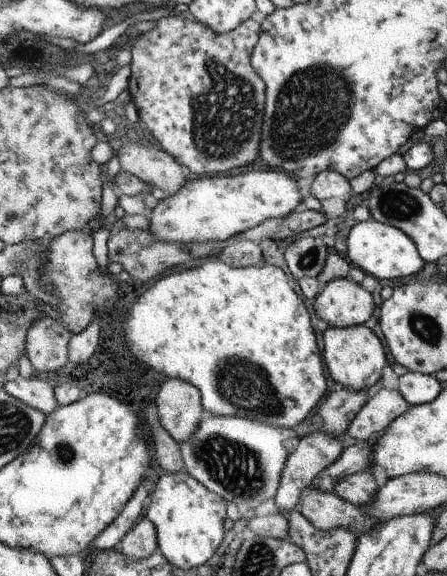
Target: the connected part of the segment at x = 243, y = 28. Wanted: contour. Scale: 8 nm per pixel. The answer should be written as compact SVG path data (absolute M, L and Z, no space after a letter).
M253 16L243 21L236 29L225 34L213 32L207 28L206 24L200 23L200 20L191 21L190 19L182 19L182 17L166 17L155 21L156 27L150 32L140 33L141 37L132 49L132 61L130 63L131 75L128 81L129 94L131 101L135 103L139 119L142 119L146 127L150 129L150 133L154 139L160 143L161 149L173 155L177 162L187 167L196 175L210 175L210 173L222 173L222 171L230 171L234 167L244 167L250 163L254 163L258 159L258 147L260 147L260 131L262 127L262 113L264 113L264 81L258 77L259 73L251 66L251 58L254 55L255 46L262 37L262 23L258 16Z

